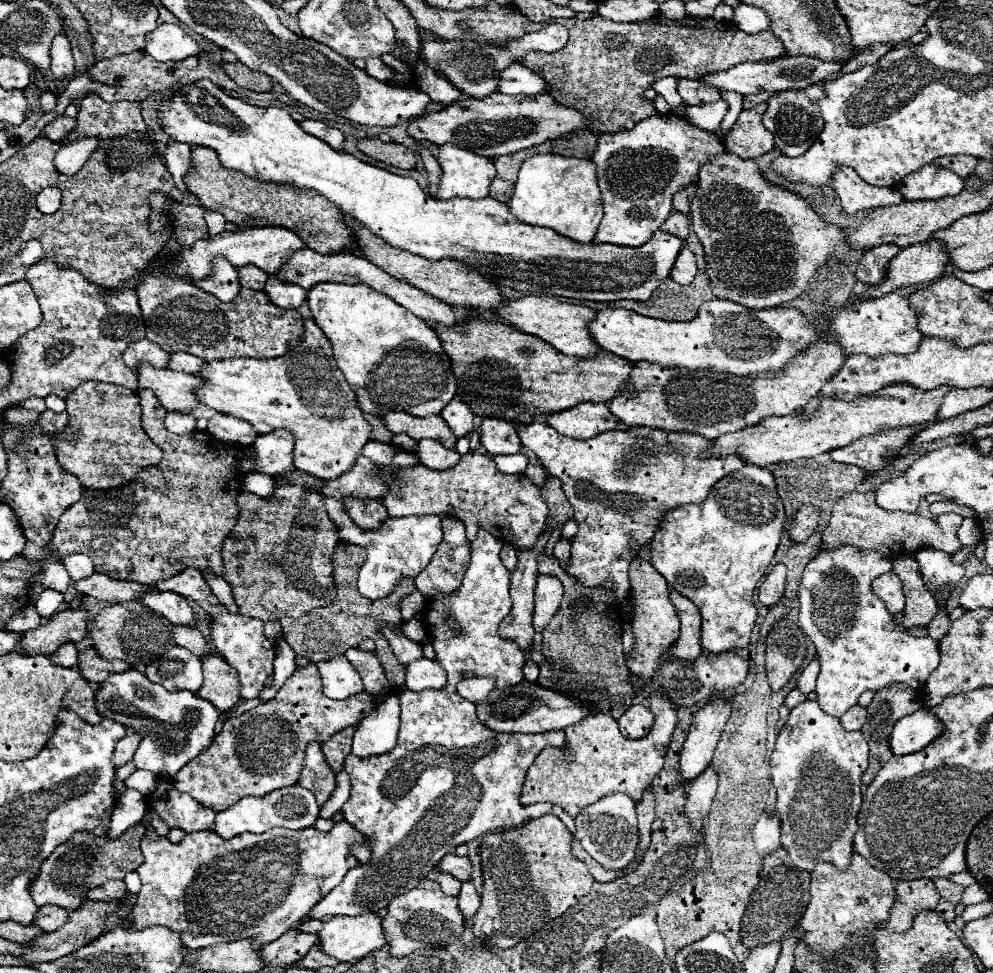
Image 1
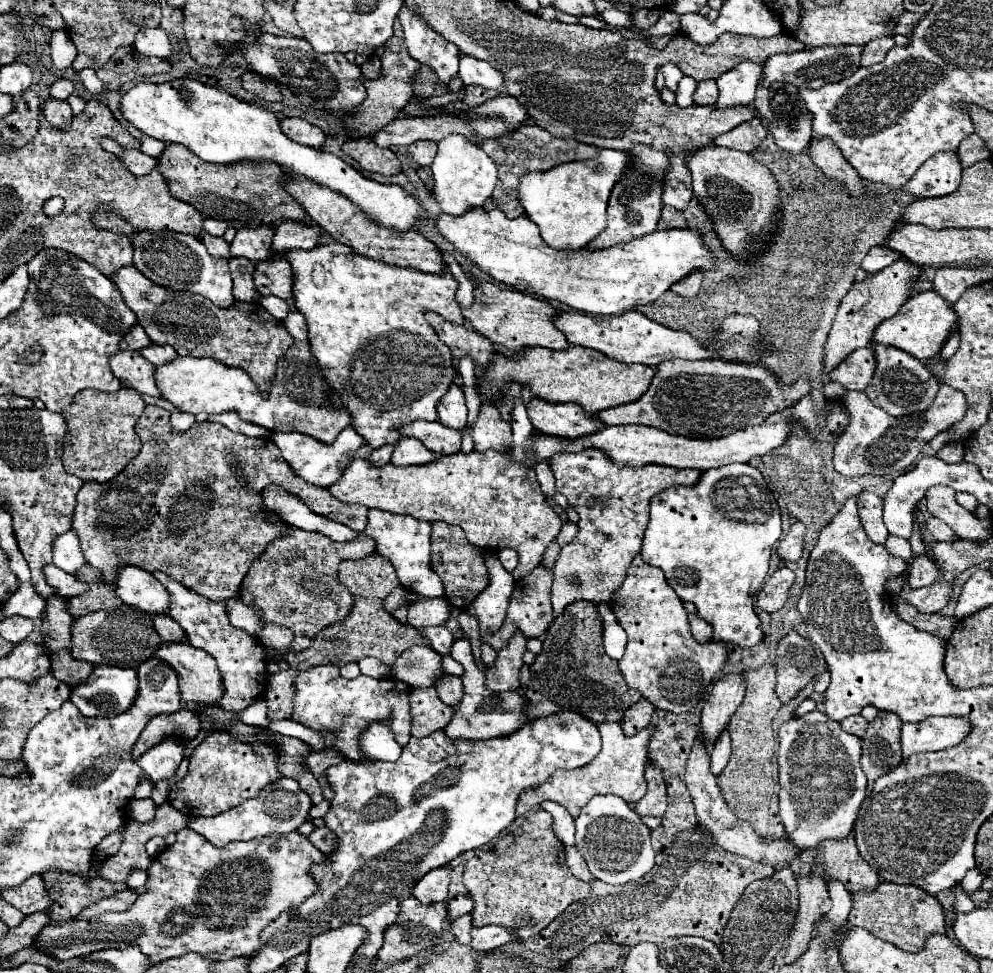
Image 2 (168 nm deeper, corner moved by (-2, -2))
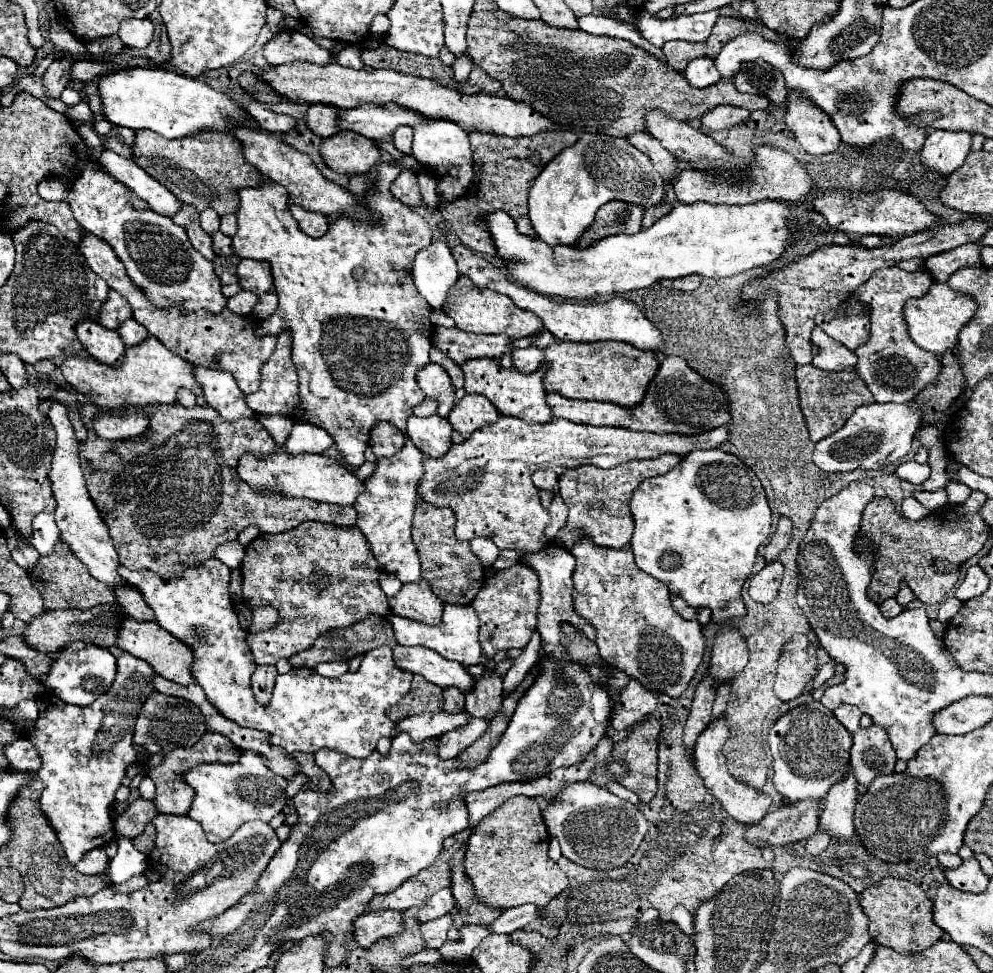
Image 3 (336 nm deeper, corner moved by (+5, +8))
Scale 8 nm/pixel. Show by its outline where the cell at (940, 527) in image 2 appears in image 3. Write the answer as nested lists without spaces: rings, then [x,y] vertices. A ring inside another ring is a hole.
[[[913,497],[903,499],[901,511],[903,511],[903,515],[905,515],[907,519],[915,519],[915,521],[919,521],[919,519],[923,519],[923,517],[929,515],[929,509],[925,509],[925,507],[923,507],[917,499],[913,499]]]

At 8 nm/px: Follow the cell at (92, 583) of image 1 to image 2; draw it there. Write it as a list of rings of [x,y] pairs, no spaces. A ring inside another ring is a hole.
[[[48,565],[44,567],[44,575],[46,575],[46,581],[56,589],[58,595],[62,597],[74,597],[74,595],[82,595],[90,589],[90,585],[86,585],[84,581],[80,581],[78,577],[70,575],[70,573],[64,573],[62,569],[58,569],[56,565]]]

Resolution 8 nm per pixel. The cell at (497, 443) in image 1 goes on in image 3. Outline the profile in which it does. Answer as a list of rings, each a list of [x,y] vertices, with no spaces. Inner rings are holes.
[[[473,393],[457,401],[447,419],[453,425],[453,429],[459,431],[463,439],[467,439],[473,431],[491,425],[495,419],[499,419],[499,411],[487,397]]]

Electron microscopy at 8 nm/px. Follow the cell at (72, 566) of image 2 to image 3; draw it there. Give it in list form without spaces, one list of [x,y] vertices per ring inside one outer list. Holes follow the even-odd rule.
[[[39,513],[31,525],[31,545],[41,555],[49,555],[57,541],[59,541],[59,529],[55,517],[51,513]]]

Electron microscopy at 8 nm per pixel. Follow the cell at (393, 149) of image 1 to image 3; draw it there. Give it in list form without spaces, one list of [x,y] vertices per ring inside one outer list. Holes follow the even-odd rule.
[[[339,131],[333,137],[323,139],[319,153],[323,163],[341,175],[367,173],[381,161],[375,141],[351,131]]]

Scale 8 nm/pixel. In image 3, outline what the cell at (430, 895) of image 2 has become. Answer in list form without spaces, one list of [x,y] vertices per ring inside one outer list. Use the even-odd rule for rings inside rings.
[[[409,879],[403,885],[399,885],[395,891],[373,897],[371,905],[367,907],[367,913],[371,913],[371,911],[373,913],[375,911],[387,911],[387,909],[405,911],[409,907],[421,907],[427,901],[427,897],[429,897],[429,889],[421,881]]]

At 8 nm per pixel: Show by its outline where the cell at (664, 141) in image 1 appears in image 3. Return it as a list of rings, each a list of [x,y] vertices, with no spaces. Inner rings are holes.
[[[611,201],[597,211],[593,225],[583,233],[577,247],[587,249],[601,237],[609,235],[619,235],[619,233],[635,235],[637,231],[641,231],[641,219],[643,219],[643,209],[639,205]]]

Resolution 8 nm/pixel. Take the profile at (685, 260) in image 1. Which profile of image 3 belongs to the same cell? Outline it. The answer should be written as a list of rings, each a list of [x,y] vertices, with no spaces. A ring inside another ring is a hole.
[[[687,275],[687,277],[679,277],[677,281],[667,281],[663,279],[661,285],[663,287],[669,287],[669,289],[679,289],[679,291],[695,291],[701,283],[701,277],[699,275]]]

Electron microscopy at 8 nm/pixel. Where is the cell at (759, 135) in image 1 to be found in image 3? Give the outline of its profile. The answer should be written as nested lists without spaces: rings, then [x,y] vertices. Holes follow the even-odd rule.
[[[717,105],[715,109],[709,109],[703,117],[701,123],[707,129],[727,129],[737,123],[747,123],[749,111],[735,107],[735,105]]]

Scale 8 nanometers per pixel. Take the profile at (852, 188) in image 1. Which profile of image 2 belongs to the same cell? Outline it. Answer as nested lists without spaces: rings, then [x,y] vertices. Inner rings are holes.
[[[812,139],[808,155],[816,163],[816,167],[824,171],[826,177],[838,179],[840,183],[844,183],[844,187],[852,195],[866,195],[866,187],[862,185],[858,171],[842,157],[840,149],[830,139],[822,139],[822,141]]]

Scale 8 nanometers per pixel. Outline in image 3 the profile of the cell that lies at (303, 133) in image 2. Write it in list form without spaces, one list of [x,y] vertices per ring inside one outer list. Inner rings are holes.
[[[249,101],[243,105],[243,109],[247,109],[247,113],[251,113],[251,117],[255,117],[255,121],[259,121],[259,127],[269,131],[269,133],[285,133],[285,131],[291,131],[295,127],[293,117],[277,115],[271,109],[267,109],[263,103]]]

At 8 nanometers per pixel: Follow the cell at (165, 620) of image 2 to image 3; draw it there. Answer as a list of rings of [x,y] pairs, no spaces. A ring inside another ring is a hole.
[[[119,585],[113,587],[113,593],[117,597],[117,603],[137,621],[151,621],[153,619],[153,611],[145,605],[143,597],[139,595],[139,591],[135,587],[129,585]]]

